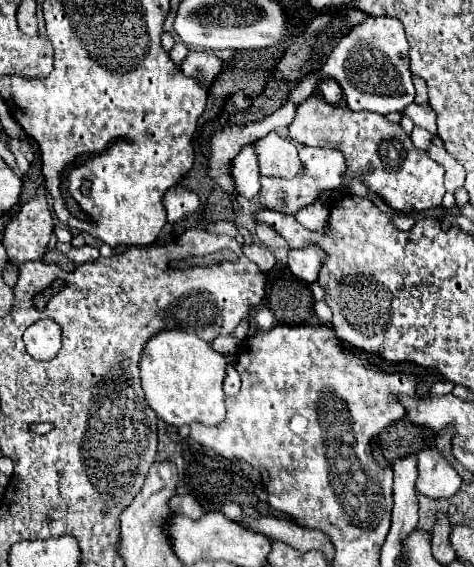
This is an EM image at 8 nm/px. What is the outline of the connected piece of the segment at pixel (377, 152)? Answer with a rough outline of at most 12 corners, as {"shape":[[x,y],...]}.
{"shape":[[328,105],[296,107],[288,137],[336,147],[396,211],[440,207],[442,165],[400,123]]}

